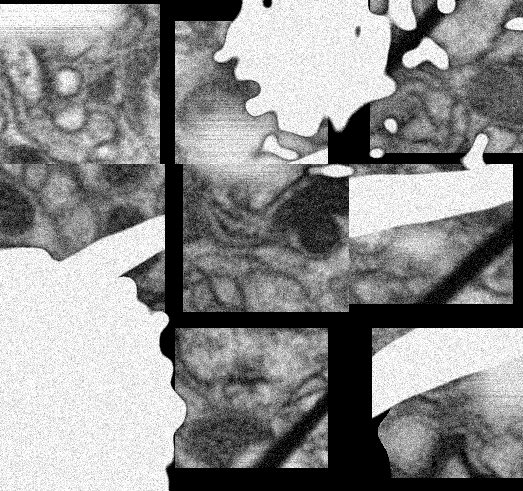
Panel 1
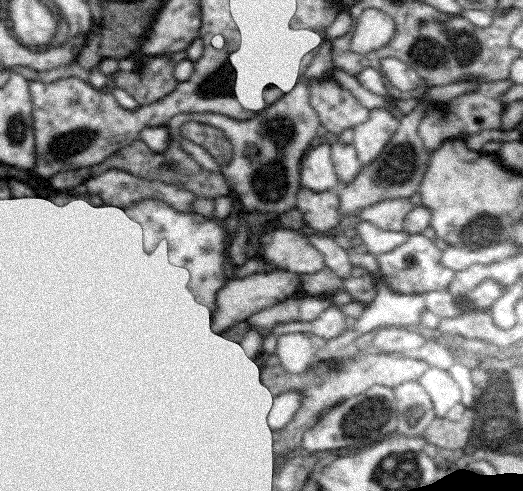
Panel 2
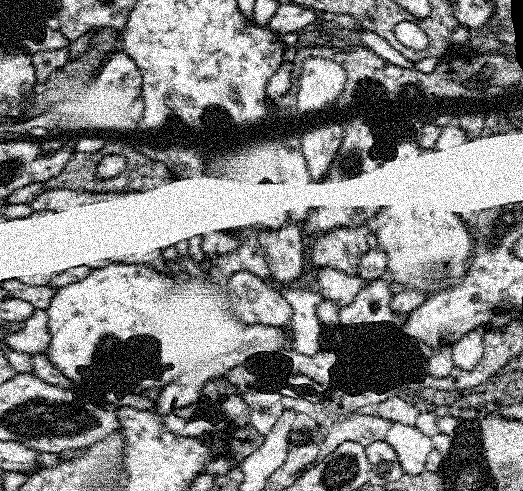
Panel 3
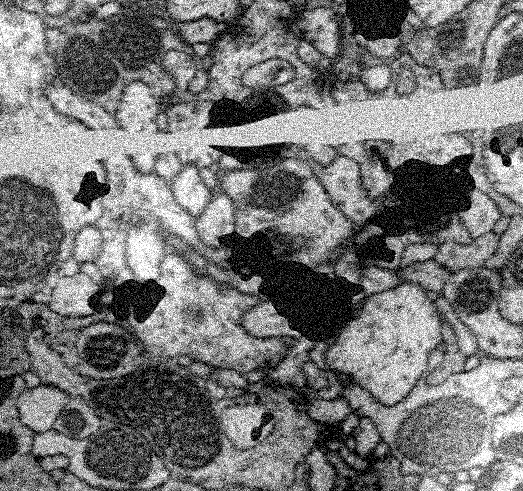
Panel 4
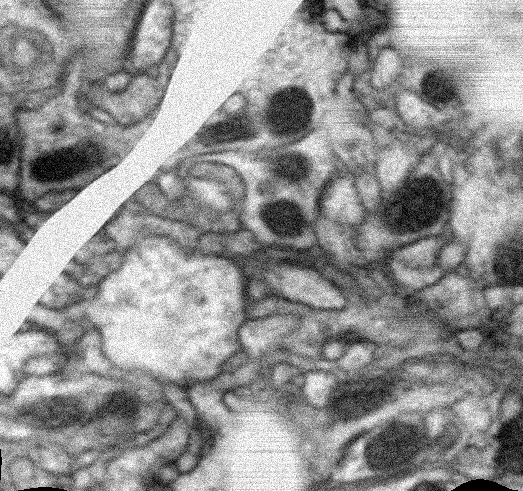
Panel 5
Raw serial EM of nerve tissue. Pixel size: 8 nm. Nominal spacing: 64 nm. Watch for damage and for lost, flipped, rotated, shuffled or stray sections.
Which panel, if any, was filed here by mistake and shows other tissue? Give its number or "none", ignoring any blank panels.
none

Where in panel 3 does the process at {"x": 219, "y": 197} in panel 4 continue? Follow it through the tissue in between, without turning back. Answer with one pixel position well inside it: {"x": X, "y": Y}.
{"x": 284, "y": 255}

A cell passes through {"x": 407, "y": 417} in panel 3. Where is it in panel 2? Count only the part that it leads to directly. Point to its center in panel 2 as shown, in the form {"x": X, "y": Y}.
{"x": 433, "y": 353}

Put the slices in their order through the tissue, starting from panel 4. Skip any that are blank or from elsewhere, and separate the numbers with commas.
4, 1, 5, 2, 3

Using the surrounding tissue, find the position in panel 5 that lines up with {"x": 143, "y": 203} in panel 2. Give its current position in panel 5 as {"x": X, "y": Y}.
{"x": 156, "y": 242}

